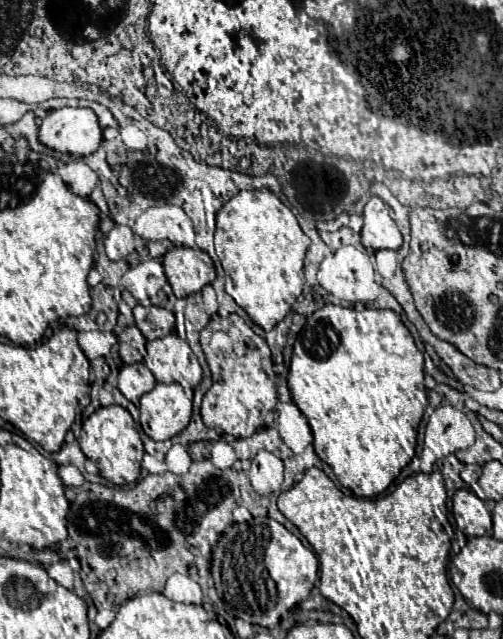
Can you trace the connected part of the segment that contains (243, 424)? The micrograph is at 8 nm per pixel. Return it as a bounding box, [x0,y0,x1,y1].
[200,313,278,437]

